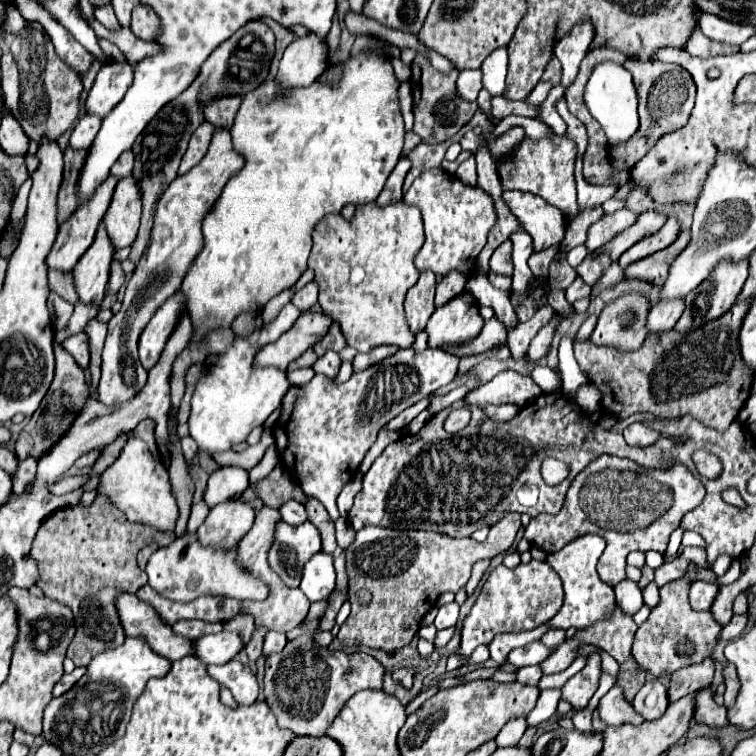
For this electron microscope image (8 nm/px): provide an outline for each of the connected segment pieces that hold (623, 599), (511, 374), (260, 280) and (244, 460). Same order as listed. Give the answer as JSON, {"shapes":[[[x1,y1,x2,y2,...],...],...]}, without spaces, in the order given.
{"shapes":[[[622,580,614,588,614,592,616,592,616,604,618,604,618,608,622,608,622,612,626,612,630,616,636,614,644,606,642,592,640,592,638,584,632,582,632,580]],[[504,370,484,386,478,386,472,392,468,392,462,402,480,408,488,404,508,404,508,402,526,406,528,402,534,402,540,394,542,394,540,386,530,376,518,374,514,370]],[[362,52,360,56,350,56,348,60,344,60,344,76,338,84,312,84,308,88,296,88,290,92,280,92,274,80,268,80,266,84,260,84,256,90,248,92,236,112,234,124,230,128,232,134,232,144,234,150,238,150,238,154,244,156,246,164,244,168,232,176,228,180,228,184,224,186,220,198,216,200,216,204,212,206,212,210,206,214,204,222,202,222,202,234,204,234,204,246,200,250,200,254,192,260,192,266,188,268,188,274,184,276,184,282,180,286,180,292,184,294,186,302,188,302,188,314,192,318,192,342,188,342,188,346,194,344,202,344,208,336,210,330,218,330,218,328,230,328,234,318,242,312,254,312,254,310,262,310,264,304,280,294,282,290,290,288,306,270,306,260,312,248,312,230,316,228,316,224,332,214,332,212,340,212,346,204,368,204,374,202,376,196,380,194,386,178,390,176,390,172,394,170,396,162,400,159,402,152,402,144,404,144,404,122,402,122,402,114,400,114,400,106,398,106,398,78,394,76,392,64,376,54,366,54]],[[272,428,265,429,262,435,258,444,250,446,242,452,228,450,210,453,210,455,212,458,216,458,221,466,235,465,250,471,262,460,267,447,274,443]]]}

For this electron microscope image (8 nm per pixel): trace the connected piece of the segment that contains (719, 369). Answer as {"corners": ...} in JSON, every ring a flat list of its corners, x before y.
{"corners":[[736,302,724,316,716,318,714,322,708,322,706,326,688,332,688,334,678,334,674,330,664,332,662,336,648,336,646,342,634,350,634,352,618,352,614,348,604,348,604,346,594,346,592,342,584,340,574,340,574,356,582,372,600,388,602,392,602,408,608,414,614,414,618,420,624,420,636,412,650,412,658,418,678,418,678,416,694,416,700,420,706,428,714,430,728,430,728,426,736,420,740,408,750,396,752,388,752,370,742,364,740,360,740,350,738,350,738,340,734,336,734,330,738,334,742,318,748,310,750,302]]}

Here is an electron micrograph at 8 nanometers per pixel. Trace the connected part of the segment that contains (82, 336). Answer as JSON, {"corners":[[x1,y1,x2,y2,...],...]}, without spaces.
{"corners":[[78,332,70,338,66,338,62,342,62,346,76,358,76,362,82,366,82,368,88,368,88,362,90,362,90,350,88,350,88,336,86,332]]}

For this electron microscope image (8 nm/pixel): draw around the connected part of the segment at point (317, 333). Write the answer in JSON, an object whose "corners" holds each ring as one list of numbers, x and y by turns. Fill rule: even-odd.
{"corners":[[313,311,303,313,288,332,284,332,276,342,270,342,256,352,254,366,260,368,274,366,278,370,286,370,288,362,302,356,308,348,314,346,314,342,318,342,326,334,332,322,330,316]]}

